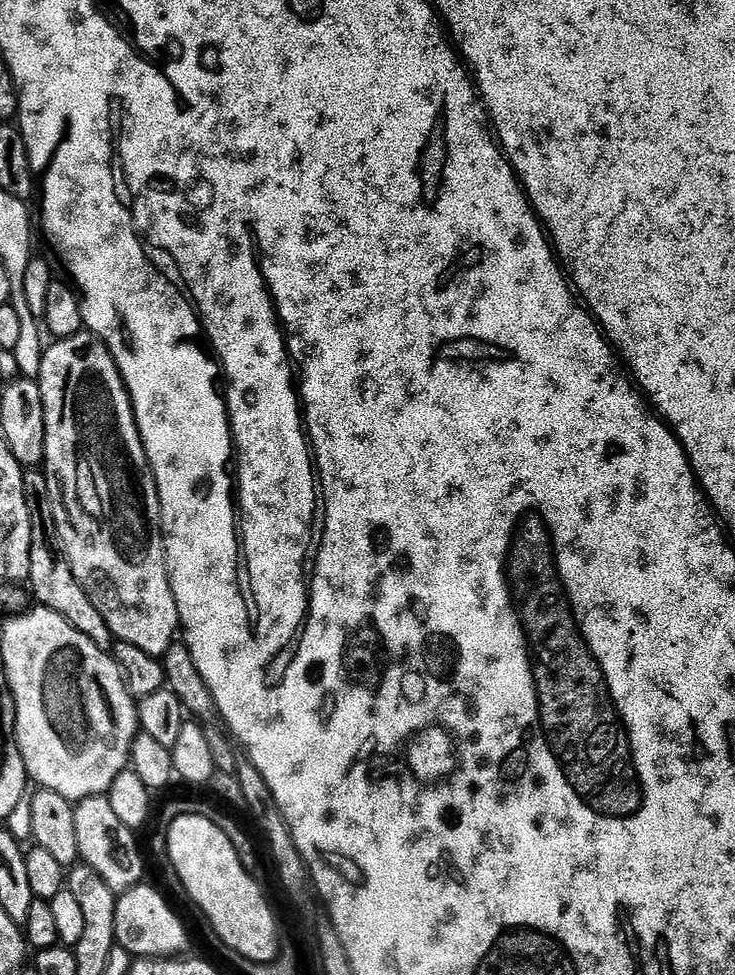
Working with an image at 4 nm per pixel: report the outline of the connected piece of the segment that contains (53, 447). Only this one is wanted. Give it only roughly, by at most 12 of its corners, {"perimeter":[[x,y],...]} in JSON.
{"perimeter":[[91,332],[49,343],[42,471],[117,641],[180,615],[132,400]]}

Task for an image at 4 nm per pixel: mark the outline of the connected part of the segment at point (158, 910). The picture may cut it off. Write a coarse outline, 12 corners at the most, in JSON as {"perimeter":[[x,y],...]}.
{"perimeter":[[160,892],[116,901],[116,942],[136,958],[172,958],[188,932]]}

